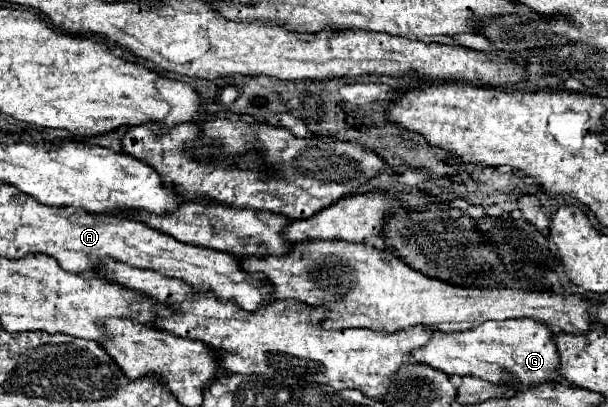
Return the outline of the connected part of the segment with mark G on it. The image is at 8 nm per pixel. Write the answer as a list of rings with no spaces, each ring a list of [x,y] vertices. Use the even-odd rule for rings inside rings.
[[[509,318],[495,322],[489,320],[465,332],[435,332],[425,348],[413,352],[413,358],[415,362],[423,362],[449,376],[469,374],[495,384],[507,384],[503,376],[511,374],[511,384],[519,390],[555,382],[561,376],[555,334],[547,324],[531,318]]]

